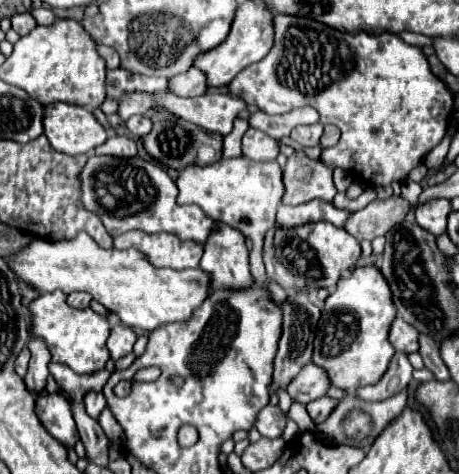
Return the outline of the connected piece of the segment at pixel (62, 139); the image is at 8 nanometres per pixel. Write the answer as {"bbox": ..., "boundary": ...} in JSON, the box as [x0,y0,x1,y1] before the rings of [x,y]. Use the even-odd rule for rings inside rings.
{"bbox":[45,102,107,154],"boundary":[[[55,102],[45,108],[45,136],[51,148],[63,154],[87,154],[107,140],[107,130],[81,106]]]}

